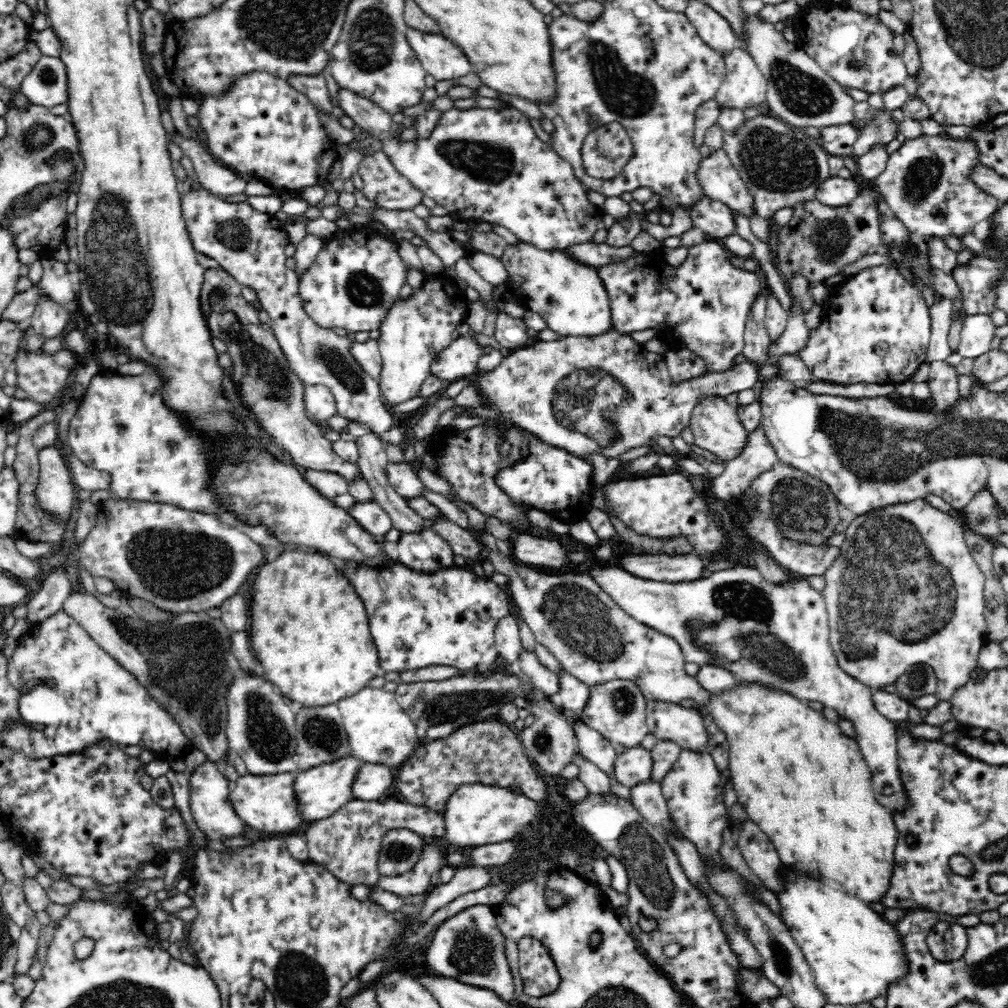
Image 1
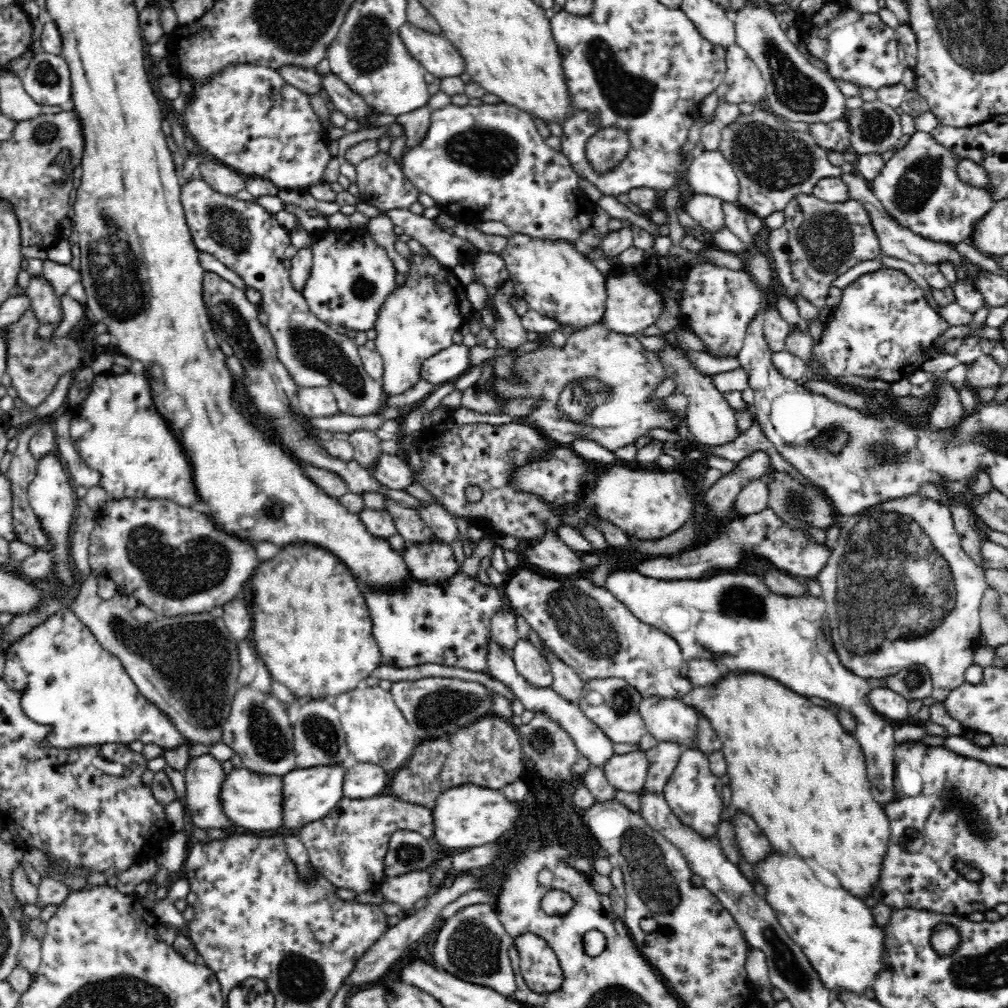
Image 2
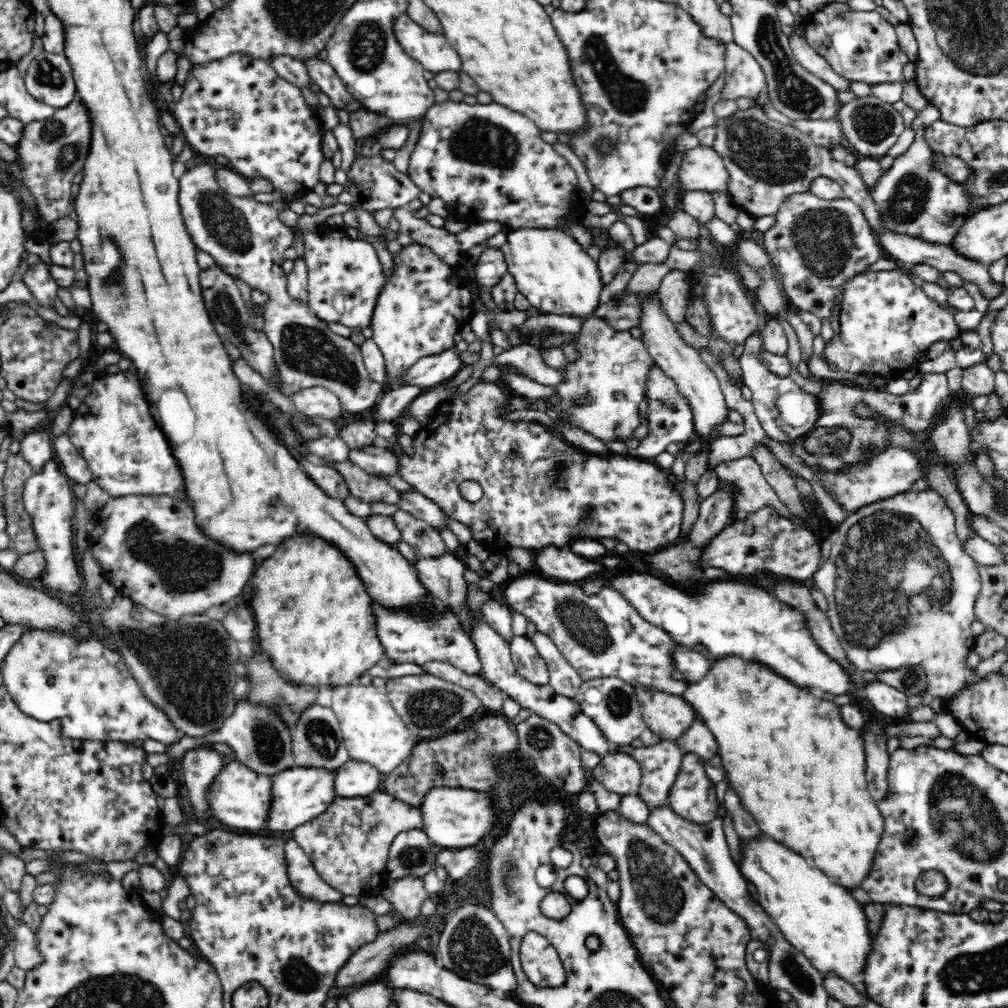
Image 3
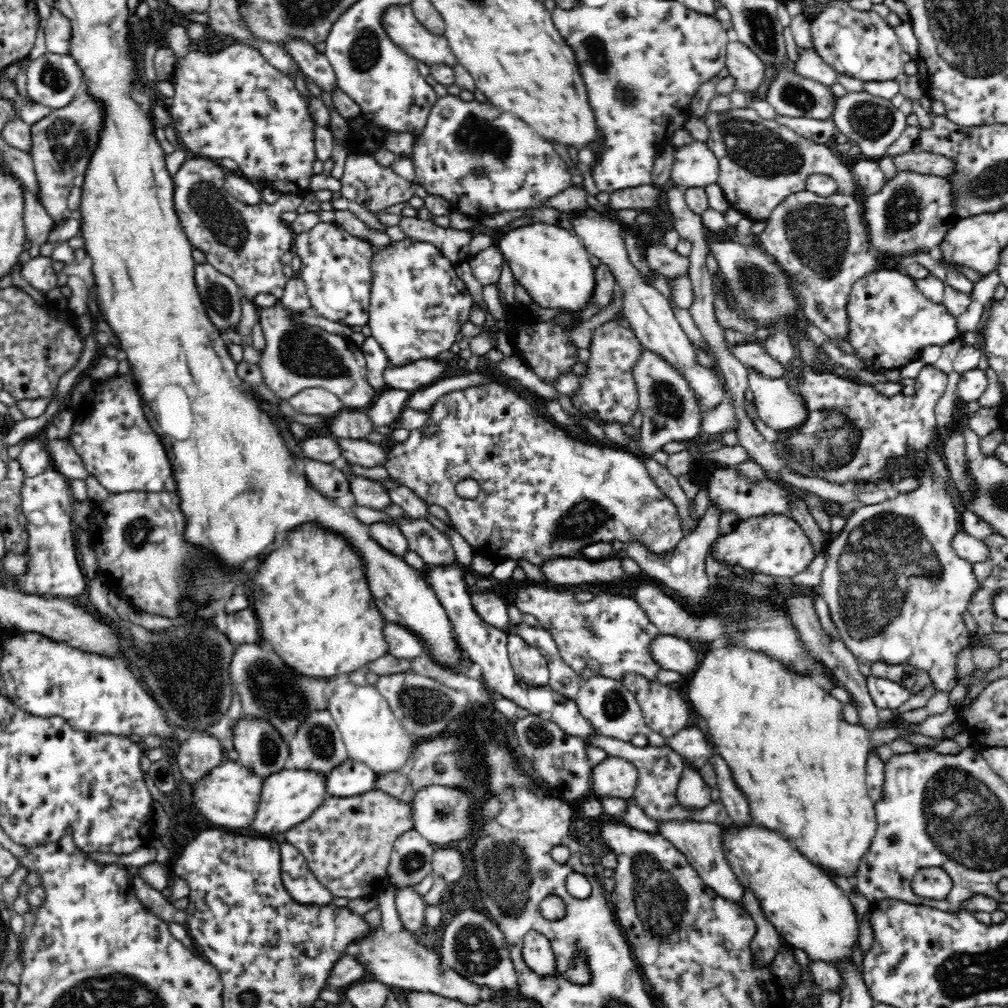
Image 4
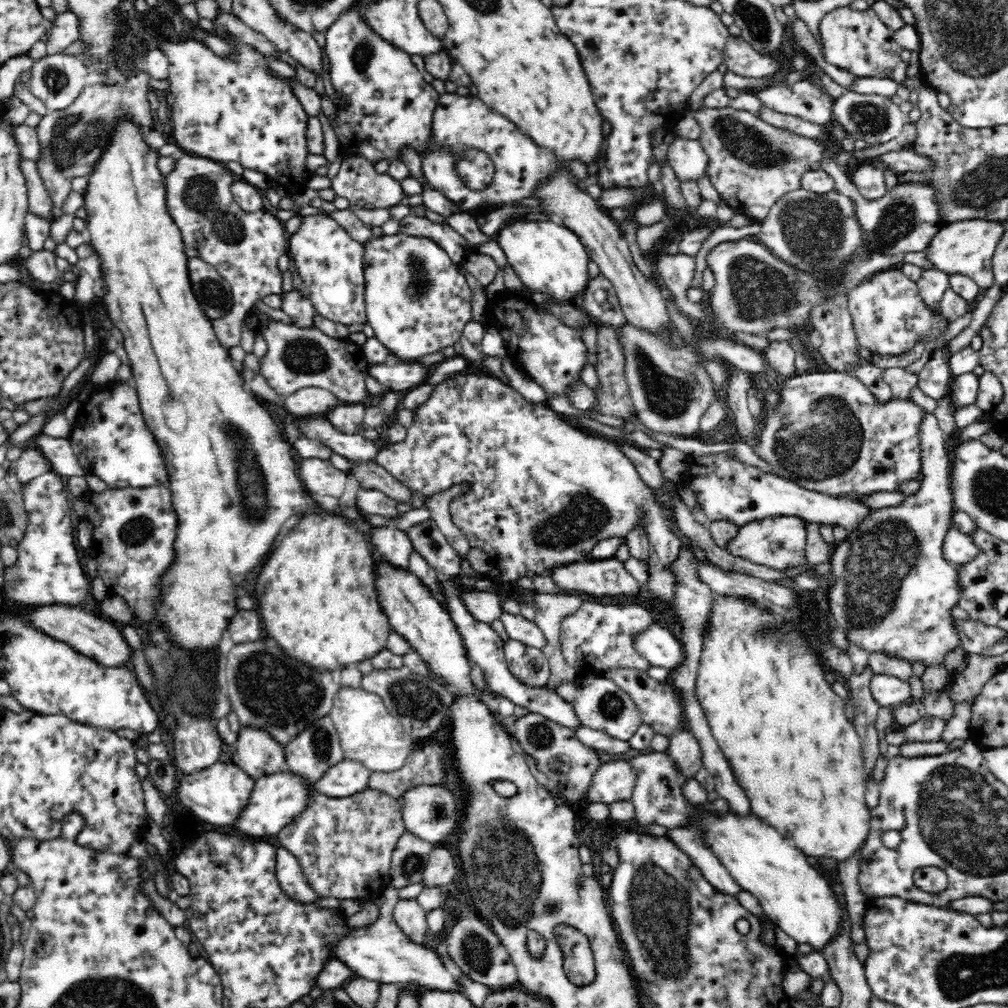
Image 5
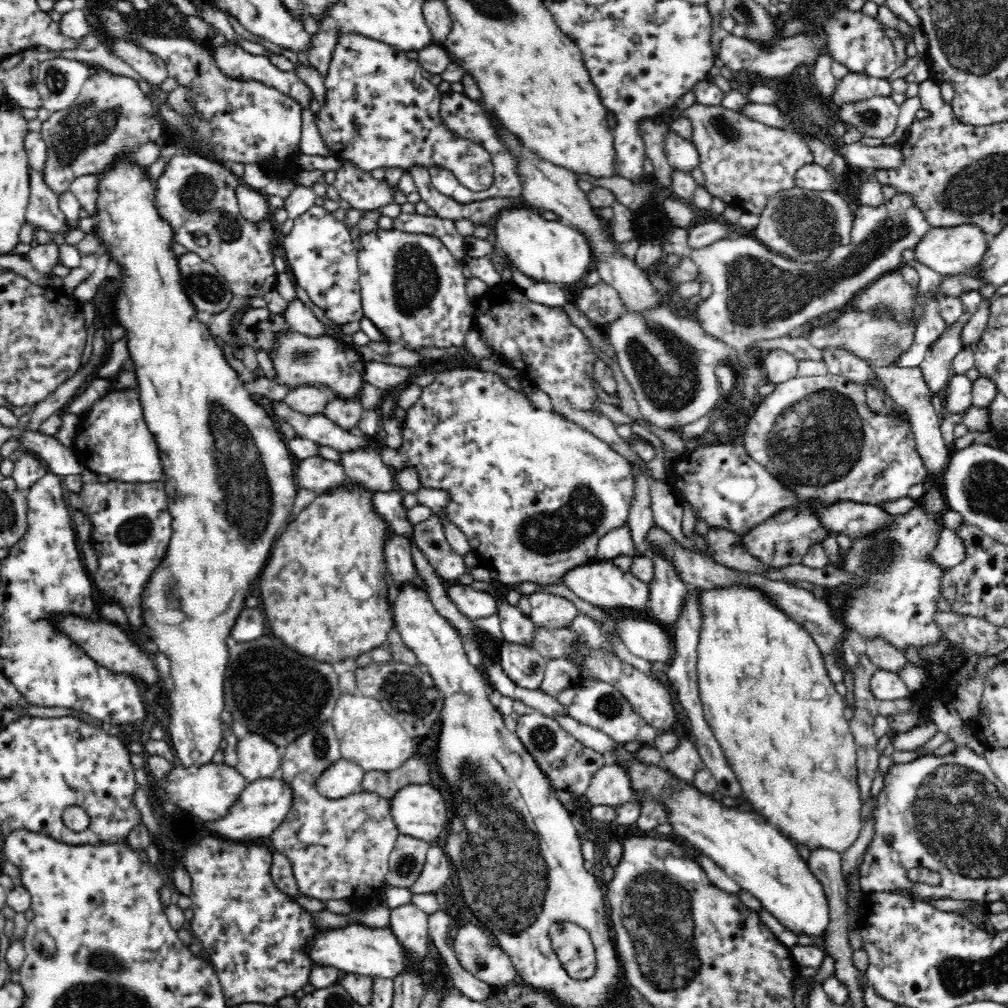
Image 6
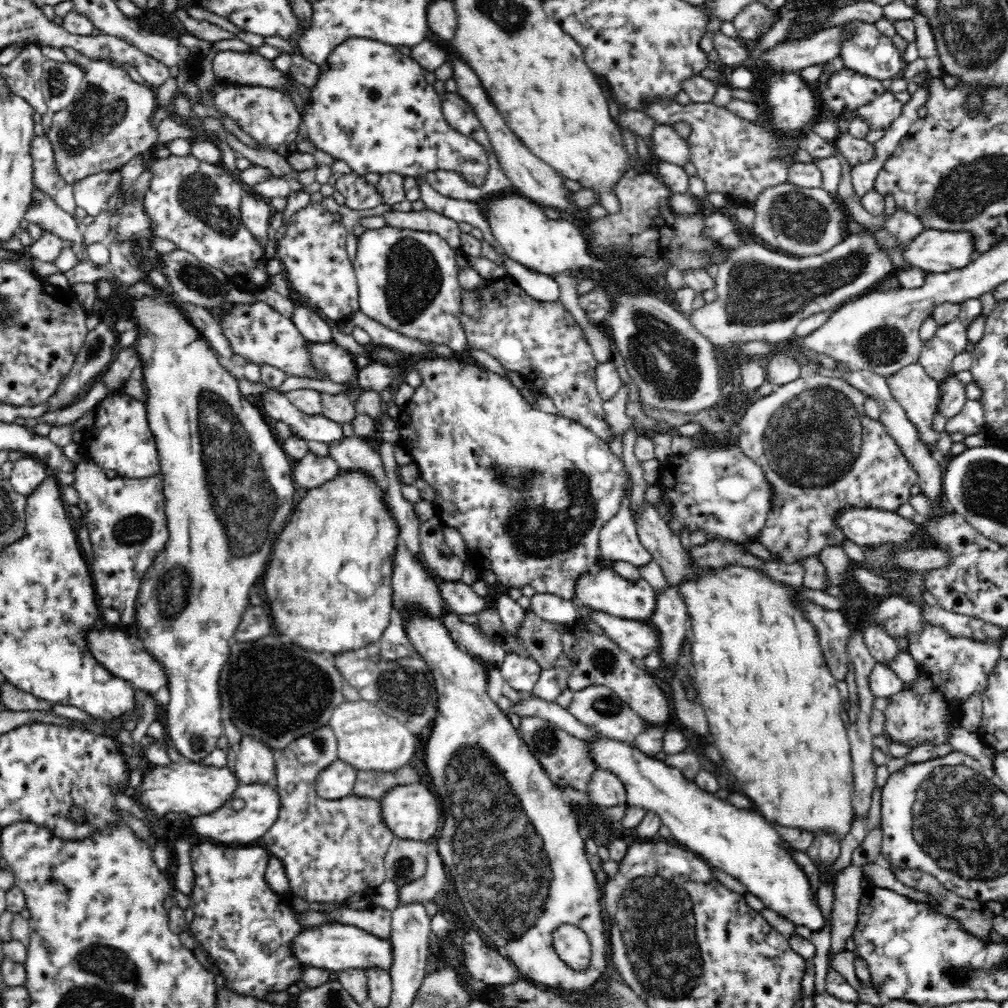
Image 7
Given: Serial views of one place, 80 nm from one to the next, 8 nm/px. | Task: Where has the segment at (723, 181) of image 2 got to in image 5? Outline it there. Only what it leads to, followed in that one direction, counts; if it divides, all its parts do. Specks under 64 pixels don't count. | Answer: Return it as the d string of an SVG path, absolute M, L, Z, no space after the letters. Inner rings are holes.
M675 138L667 152L668 164L682 181L696 181L707 176L709 158L698 140Z

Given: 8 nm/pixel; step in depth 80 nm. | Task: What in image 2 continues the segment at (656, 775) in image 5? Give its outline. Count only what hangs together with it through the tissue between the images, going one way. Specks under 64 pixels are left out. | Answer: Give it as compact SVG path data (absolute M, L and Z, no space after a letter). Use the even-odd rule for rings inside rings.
M658 742L657 746L646 751L649 765L644 790L662 794L682 754L678 743Z

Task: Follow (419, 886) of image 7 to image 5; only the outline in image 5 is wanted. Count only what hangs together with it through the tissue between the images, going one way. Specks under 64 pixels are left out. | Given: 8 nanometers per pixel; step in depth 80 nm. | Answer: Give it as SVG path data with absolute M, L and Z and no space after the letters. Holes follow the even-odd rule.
M434 845L424 870L424 886L428 889L437 885L444 887L452 882L452 876L458 876L458 872L460 868L456 866L454 854L444 845Z

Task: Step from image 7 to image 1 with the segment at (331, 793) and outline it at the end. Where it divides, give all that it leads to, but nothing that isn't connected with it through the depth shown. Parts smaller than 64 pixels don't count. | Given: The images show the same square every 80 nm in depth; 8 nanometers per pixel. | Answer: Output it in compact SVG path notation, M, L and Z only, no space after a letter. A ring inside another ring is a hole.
M364 763L352 788L353 796L362 801L373 801L386 796L392 790L395 768L382 764Z

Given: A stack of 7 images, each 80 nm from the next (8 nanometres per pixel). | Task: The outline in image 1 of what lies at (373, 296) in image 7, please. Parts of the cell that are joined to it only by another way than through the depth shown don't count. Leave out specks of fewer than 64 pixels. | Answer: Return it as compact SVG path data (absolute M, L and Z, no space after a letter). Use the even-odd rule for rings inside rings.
M428 278L412 300L397 300L381 323L377 340L381 352L380 394L392 408L420 396L422 383L431 374L432 361L452 343L452 332L468 312L465 290L450 278Z

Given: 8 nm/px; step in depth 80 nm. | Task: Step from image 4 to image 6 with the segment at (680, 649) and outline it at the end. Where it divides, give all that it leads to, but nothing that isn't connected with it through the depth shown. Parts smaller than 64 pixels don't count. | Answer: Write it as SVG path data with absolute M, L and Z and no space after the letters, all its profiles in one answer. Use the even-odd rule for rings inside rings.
M620 617L613 622L613 632L630 654L644 658L651 664L662 662L668 665L673 659L674 642L657 623Z

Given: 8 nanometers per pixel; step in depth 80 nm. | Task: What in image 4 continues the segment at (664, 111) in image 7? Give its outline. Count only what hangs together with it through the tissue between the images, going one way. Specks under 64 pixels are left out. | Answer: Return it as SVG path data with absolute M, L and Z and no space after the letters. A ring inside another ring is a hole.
M752 107L730 109L723 113L708 111L708 114L703 117L703 121L710 129L706 143L715 155L716 161L719 162L717 184L722 188L732 208L753 221L767 219L776 206L789 194L806 190L805 184L808 177L813 174L832 177L838 183L841 194L850 195L860 203L865 197L861 186L855 179L852 168L848 167L846 161L840 158L835 151L826 145L815 143L809 138L794 132L791 128L780 124L774 119L762 118Z

